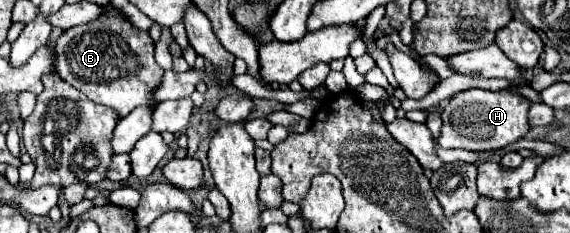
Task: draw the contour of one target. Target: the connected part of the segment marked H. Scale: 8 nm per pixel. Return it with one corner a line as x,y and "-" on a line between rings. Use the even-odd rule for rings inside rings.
468,89
460,91
450,99
450,103
442,111
442,129
438,137
438,145
444,149
468,149
468,151
484,151
484,149
500,149
510,143
522,139
528,125
528,109
530,101
516,91
486,91
486,89
-
472,129
474,135
470,133
-
474,137
474,139
468,139

